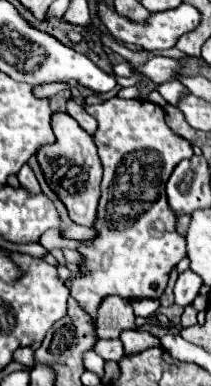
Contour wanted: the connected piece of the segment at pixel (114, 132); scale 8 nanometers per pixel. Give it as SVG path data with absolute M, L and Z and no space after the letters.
M112 97L100 105L86 105L86 111L98 121L98 131L94 135L94 141L104 167L104 177L102 177L98 215L92 227L96 235L78 247L78 253L84 257L84 261L78 265L80 275L68 281L68 289L70 289L70 297L76 299L76 303L82 309L86 309L94 321L98 305L108 295L118 295L128 301L142 297L158 299L168 285L170 271L186 257L184 237L178 235L174 229L176 213L170 209L166 199L166 181L172 175L174 167L180 161L190 159L194 153L192 153L192 145L166 125L164 109L150 101Z

